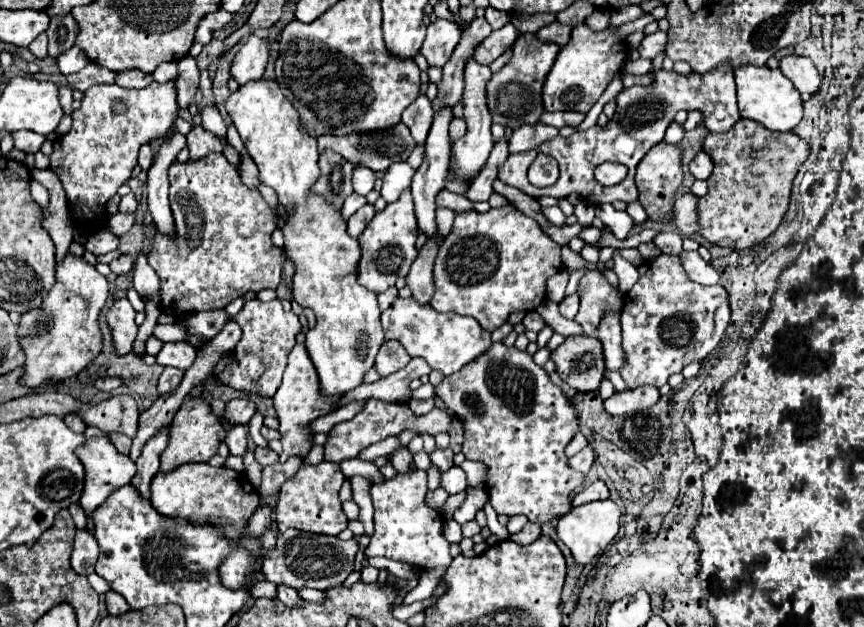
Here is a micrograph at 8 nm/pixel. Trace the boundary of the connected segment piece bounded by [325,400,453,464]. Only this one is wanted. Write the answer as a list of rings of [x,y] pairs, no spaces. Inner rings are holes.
[[[367,400],[363,410],[359,414],[355,414],[355,418],[351,418],[347,422],[339,422],[337,426],[333,426],[329,430],[329,438],[325,442],[325,460],[339,464],[345,458],[355,458],[359,454],[359,450],[363,450],[365,446],[381,442],[389,436],[397,436],[403,430],[413,430],[417,436],[423,436],[423,434],[437,436],[441,432],[449,432],[451,424],[453,424],[453,416],[441,408],[433,408],[429,414],[417,416],[417,414],[413,414],[413,410],[407,404],[385,404],[385,402],[377,402],[377,400]]]

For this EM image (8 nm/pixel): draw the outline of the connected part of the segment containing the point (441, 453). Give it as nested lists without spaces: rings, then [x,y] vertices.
[[[447,448],[447,450],[435,450],[431,456],[431,462],[441,470],[441,472],[445,472],[445,470],[449,470],[451,466],[455,466],[453,464],[453,450],[451,448]]]

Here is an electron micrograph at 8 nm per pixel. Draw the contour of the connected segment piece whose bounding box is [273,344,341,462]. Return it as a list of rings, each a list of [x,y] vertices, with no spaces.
[[[295,344],[295,348],[291,350],[289,354],[289,364],[285,368],[285,374],[283,374],[283,382],[279,386],[279,390],[275,392],[273,396],[273,406],[277,410],[277,418],[281,422],[279,426],[279,432],[283,434],[281,438],[281,444],[283,444],[283,454],[281,454],[281,462],[285,462],[289,456],[305,456],[309,452],[309,448],[313,446],[311,444],[311,432],[307,430],[307,424],[313,422],[315,418],[319,416],[325,416],[329,414],[337,400],[341,399],[341,396],[325,396],[319,394],[320,386],[317,372],[313,370],[313,362],[307,354],[307,348],[305,344]]]

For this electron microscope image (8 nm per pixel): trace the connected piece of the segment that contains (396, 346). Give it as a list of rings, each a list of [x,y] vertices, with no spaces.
[[[385,340],[381,344],[379,356],[377,356],[377,364],[375,370],[379,376],[389,376],[397,370],[401,370],[411,358],[405,354],[405,350],[401,348],[401,342],[393,342],[393,340]]]

